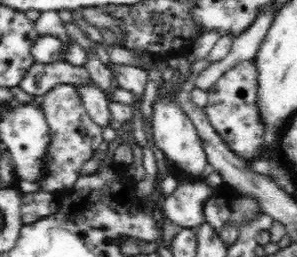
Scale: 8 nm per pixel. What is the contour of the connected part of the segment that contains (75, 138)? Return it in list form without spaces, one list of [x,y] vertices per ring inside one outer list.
[[[57,84],[55,87],[51,87],[51,90],[48,90],[41,97],[41,103],[48,125],[49,143],[43,156],[40,156],[40,174],[37,176],[36,182],[38,182],[43,191],[60,193],[73,186],[73,183],[80,177],[83,164],[97,152],[97,147],[104,140],[102,136],[103,127],[91,118],[83,106],[80,96],[71,84]]]

